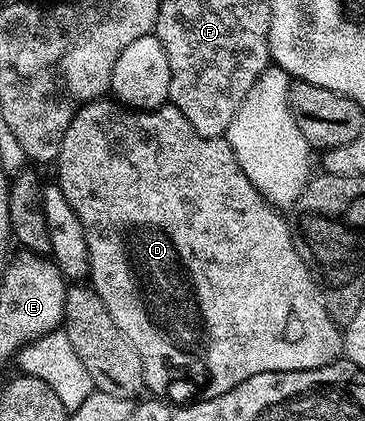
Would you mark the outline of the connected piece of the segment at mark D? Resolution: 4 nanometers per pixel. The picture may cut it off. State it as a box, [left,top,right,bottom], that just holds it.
[57,97,345,404]

